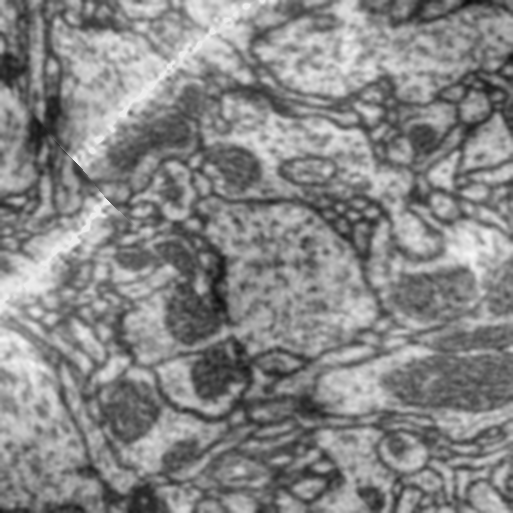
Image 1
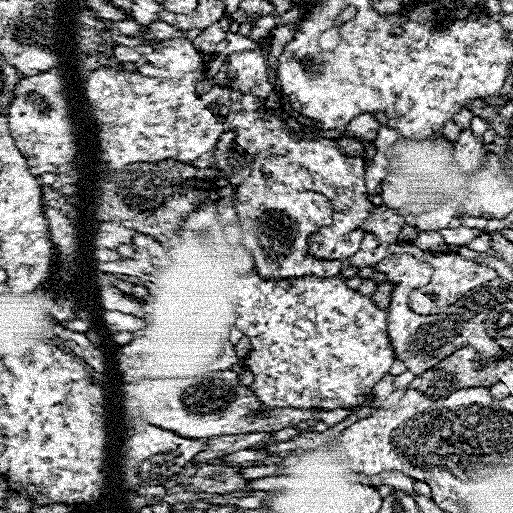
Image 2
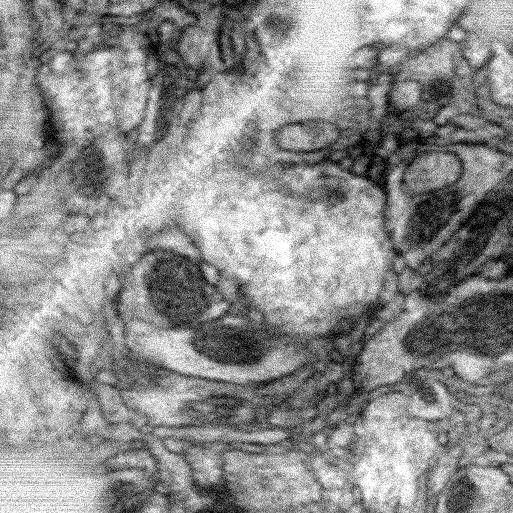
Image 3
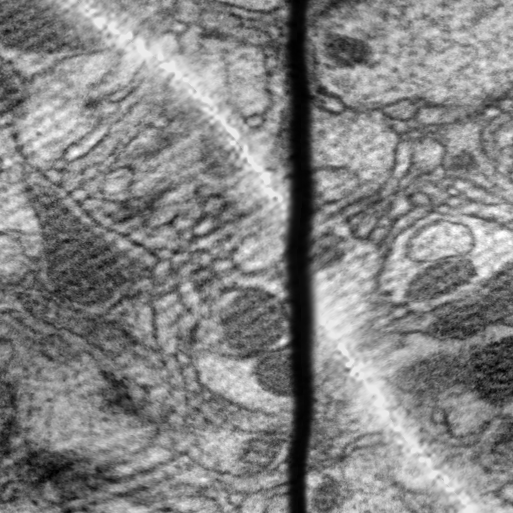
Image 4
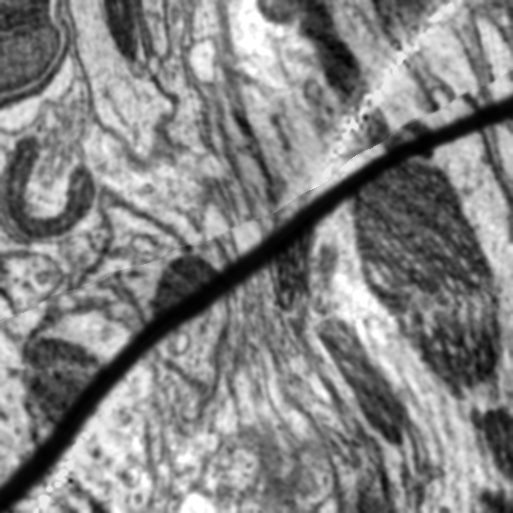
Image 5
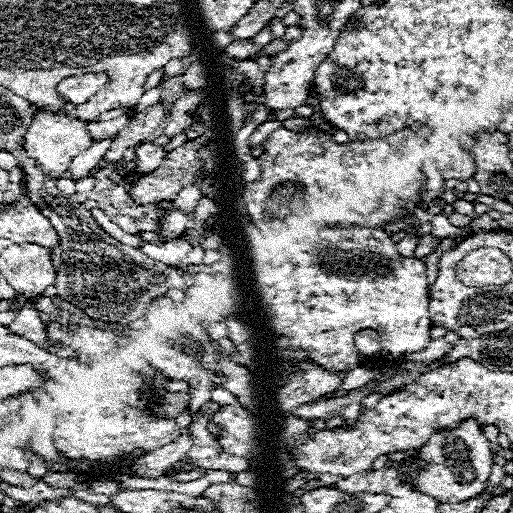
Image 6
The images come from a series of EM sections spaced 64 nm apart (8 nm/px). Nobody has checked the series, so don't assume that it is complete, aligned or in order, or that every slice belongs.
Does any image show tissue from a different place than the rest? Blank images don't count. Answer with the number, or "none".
5

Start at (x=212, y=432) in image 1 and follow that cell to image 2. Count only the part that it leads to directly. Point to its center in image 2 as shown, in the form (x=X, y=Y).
(x=134, y=455)

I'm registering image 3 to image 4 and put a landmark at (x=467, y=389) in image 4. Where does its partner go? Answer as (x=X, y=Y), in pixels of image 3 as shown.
(x=459, y=347)

